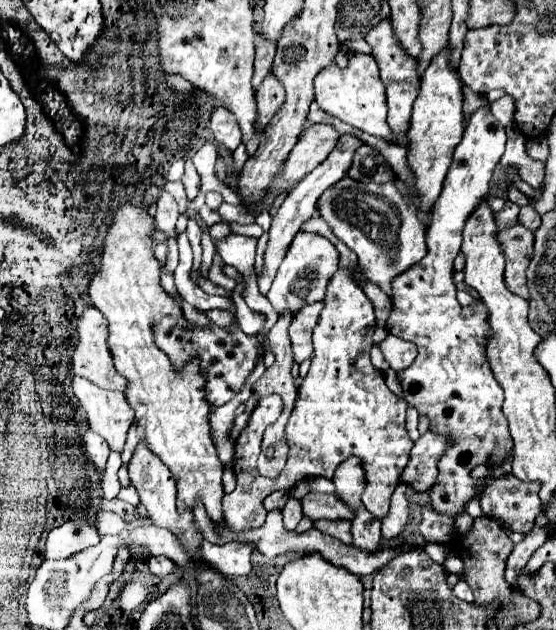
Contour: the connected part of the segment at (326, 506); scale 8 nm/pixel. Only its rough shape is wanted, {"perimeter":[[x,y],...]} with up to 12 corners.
{"perimeter":[[307,493],[303,515],[317,519],[354,519],[335,495]]}

